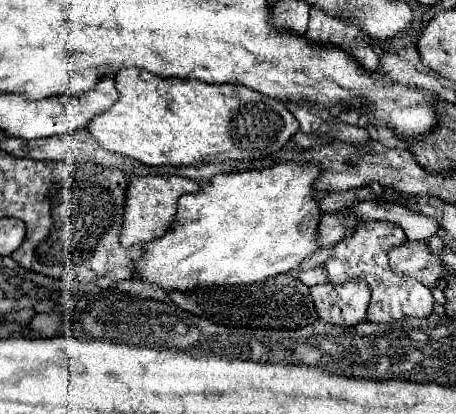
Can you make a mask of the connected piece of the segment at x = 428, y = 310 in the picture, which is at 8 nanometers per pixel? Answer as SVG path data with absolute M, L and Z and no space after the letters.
M379 220L357 222L355 230L349 236L345 236L345 240L335 244L333 254L321 266L327 274L329 284L343 284L353 278L365 280L369 284L371 288L371 304L367 314L369 322L389 324L403 318L427 318L433 313L435 299L431 290L414 278L398 276L389 268L387 252L403 242L405 242L403 230L391 222Z

